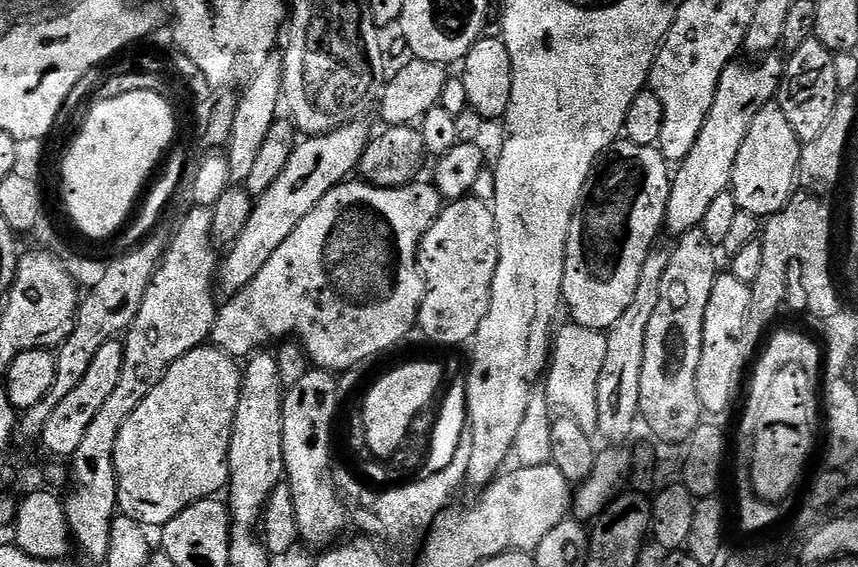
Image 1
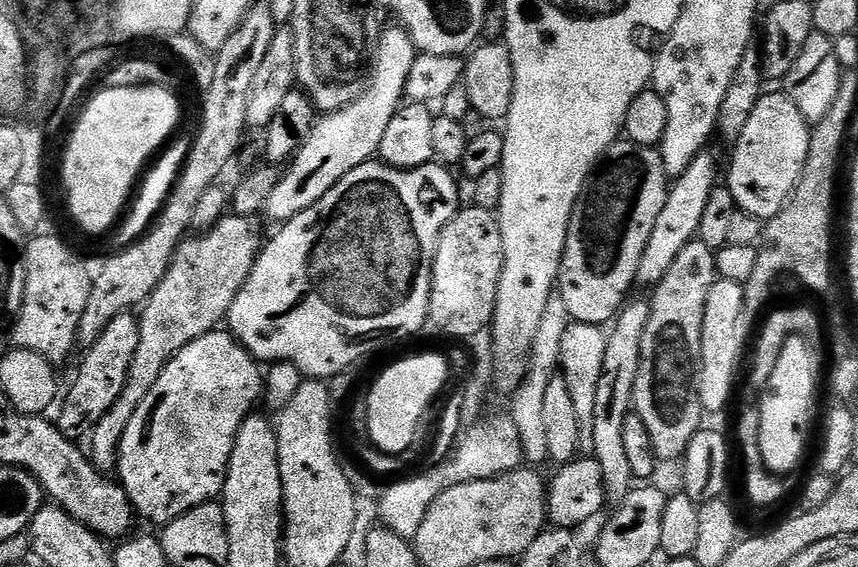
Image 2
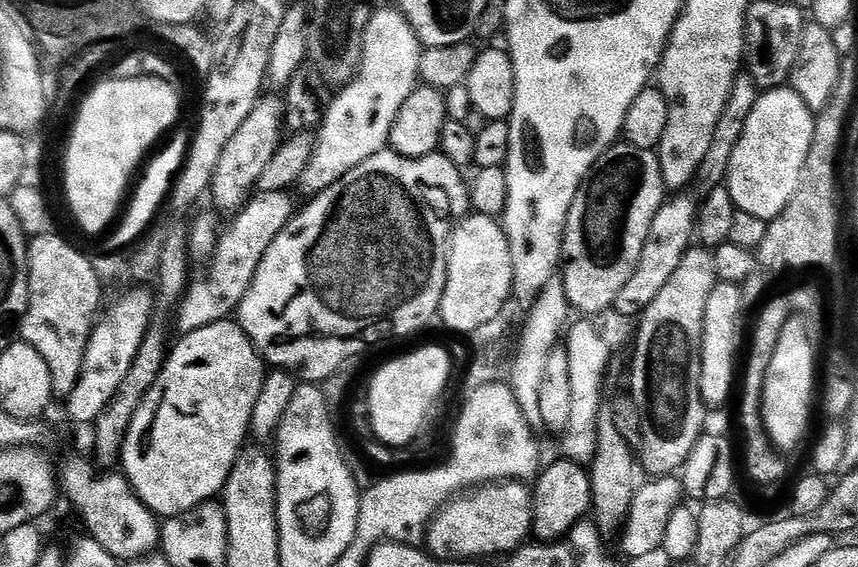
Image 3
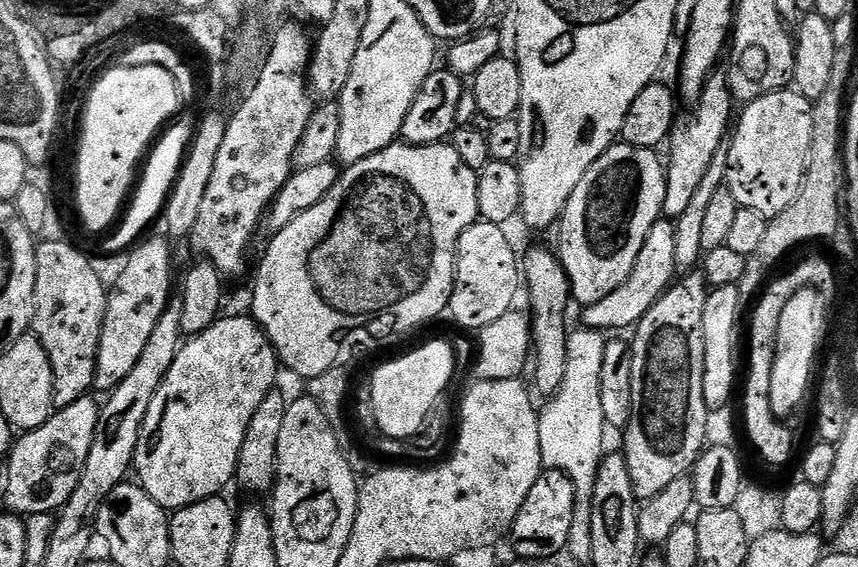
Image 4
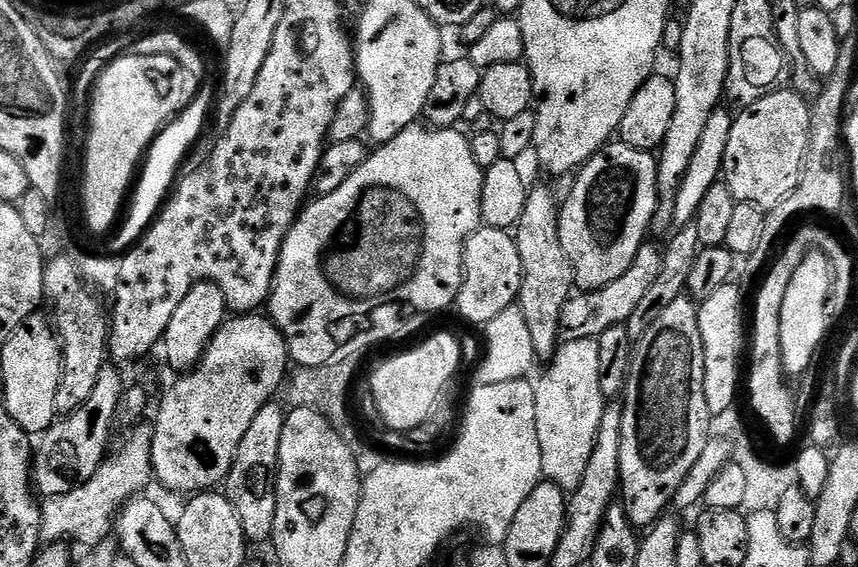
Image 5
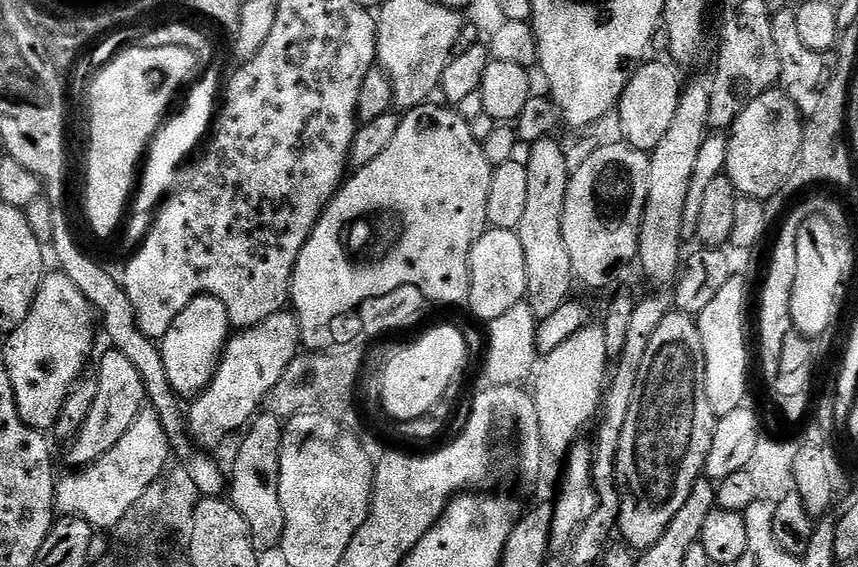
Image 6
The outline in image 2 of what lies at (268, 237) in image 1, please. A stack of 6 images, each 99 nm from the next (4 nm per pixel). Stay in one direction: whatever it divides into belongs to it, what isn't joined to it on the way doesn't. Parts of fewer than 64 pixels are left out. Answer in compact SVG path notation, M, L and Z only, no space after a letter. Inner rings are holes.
M395 27L386 29L380 36L380 45L377 48L375 45L374 67L371 69L364 93L354 102L350 102L350 106L337 112L329 112L323 118L317 119L312 126L312 132L306 137L304 144L292 156L287 165L288 173L285 176L283 173L277 179L264 209L265 216L278 222L277 224L287 223L302 210L309 209L314 203L320 201L339 180L346 178L346 174L350 174L350 170L369 163L379 153L380 146L384 142L386 126L390 126L394 114L399 112L402 107L402 101L405 99L406 78L410 74L410 66L414 66L418 55L414 42L408 37L403 27Z

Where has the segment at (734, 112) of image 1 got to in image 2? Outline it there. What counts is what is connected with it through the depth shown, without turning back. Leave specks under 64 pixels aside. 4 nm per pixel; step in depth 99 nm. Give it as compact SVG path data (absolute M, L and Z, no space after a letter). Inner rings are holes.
M705 150L698 154L686 170L686 174L675 177L674 183L668 189L666 206L662 206L662 214L658 214L658 222L654 222L654 231L650 234L650 242L646 242L646 250L642 254L642 262L638 266L636 284L639 287L655 289L657 284L666 278L666 270L674 266L674 258L691 240L697 239L702 226L702 213L706 210L706 201L712 191L718 187L722 176L722 164L711 156L711 151Z

